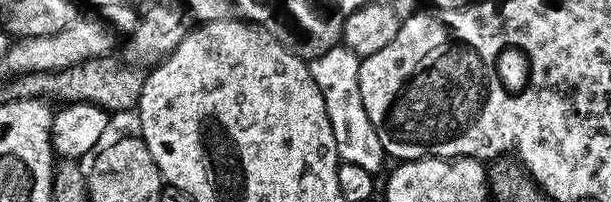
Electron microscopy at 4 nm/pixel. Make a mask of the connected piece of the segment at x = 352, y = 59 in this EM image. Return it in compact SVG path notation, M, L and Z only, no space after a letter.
M338 44L323 56L312 59L311 73L321 97L325 99L325 111L329 117L338 159L341 162L359 164L359 168L367 168L369 174L376 175L381 161L386 161L387 155L379 144L379 136L375 136L375 128L367 120L361 100L357 96L358 65L357 55L345 49L344 45Z

